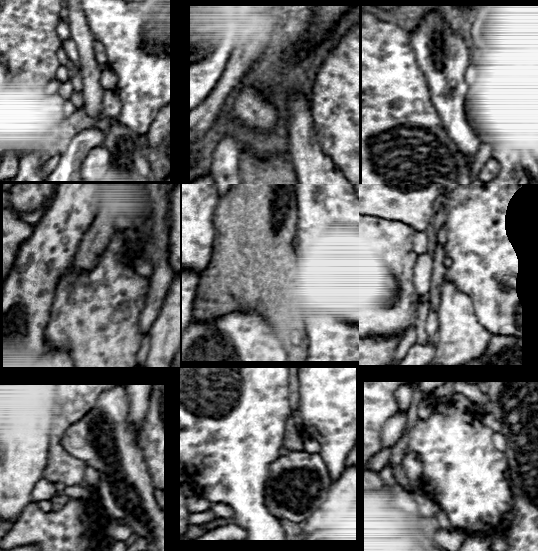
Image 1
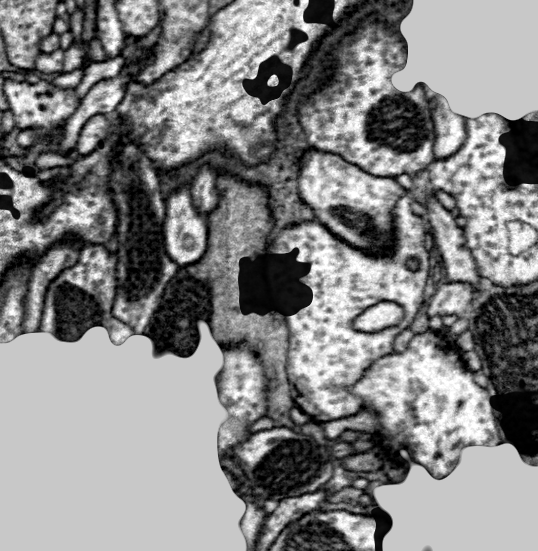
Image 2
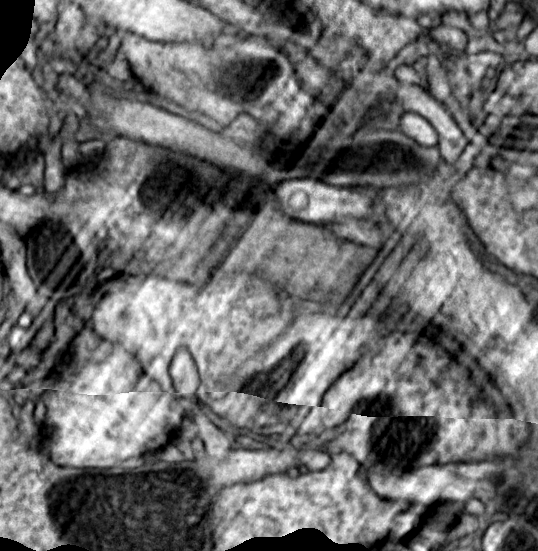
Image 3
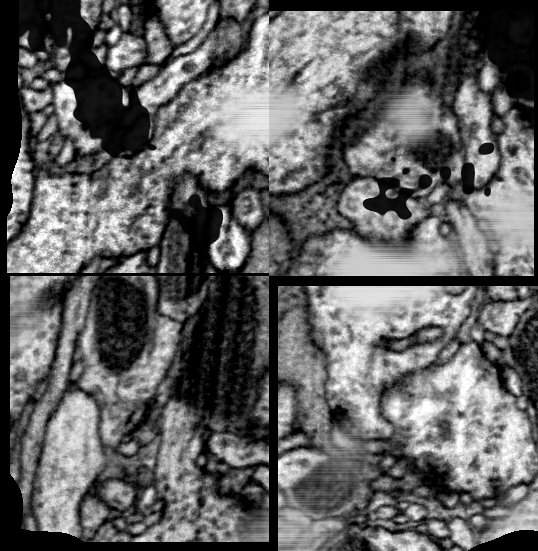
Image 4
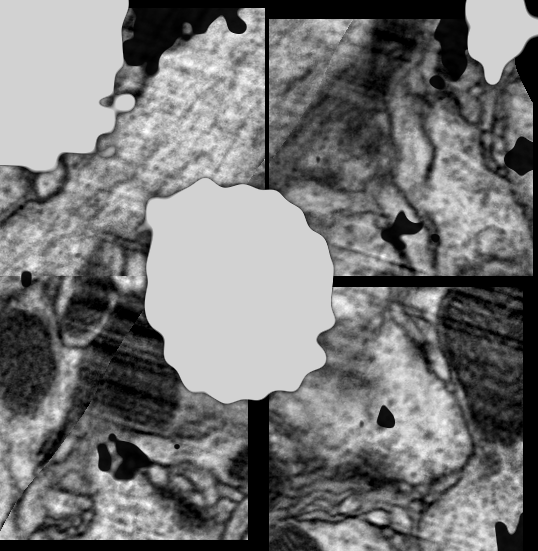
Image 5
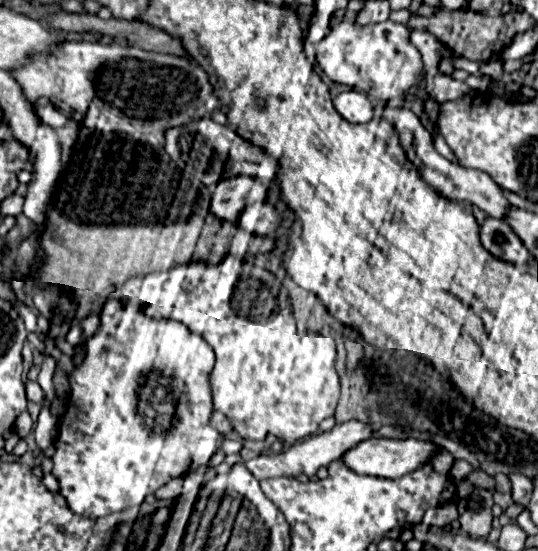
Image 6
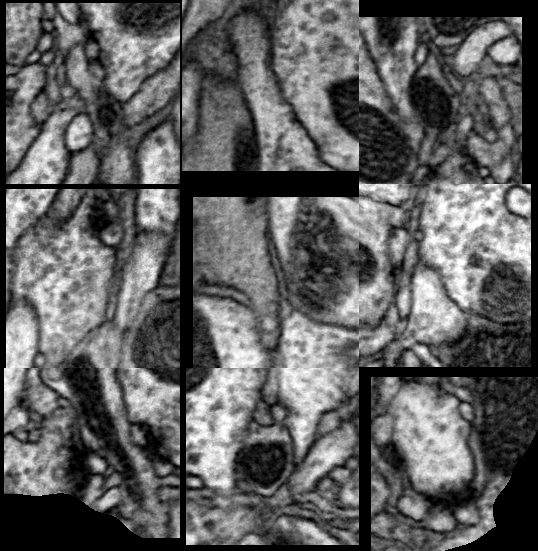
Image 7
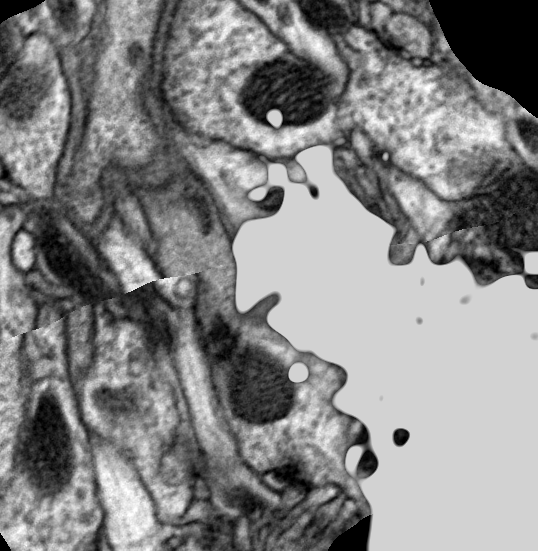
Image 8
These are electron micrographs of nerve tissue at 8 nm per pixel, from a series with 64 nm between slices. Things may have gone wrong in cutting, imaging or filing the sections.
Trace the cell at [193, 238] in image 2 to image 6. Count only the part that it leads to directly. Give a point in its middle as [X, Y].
[228, 199]

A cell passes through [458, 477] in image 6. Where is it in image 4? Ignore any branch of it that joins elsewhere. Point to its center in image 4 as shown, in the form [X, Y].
[489, 78]

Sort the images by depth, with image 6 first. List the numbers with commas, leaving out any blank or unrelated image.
6, 5, 4, 2, 3, 8, 1, 7

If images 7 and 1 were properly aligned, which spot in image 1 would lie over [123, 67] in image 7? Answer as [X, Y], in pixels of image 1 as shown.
[139, 98]

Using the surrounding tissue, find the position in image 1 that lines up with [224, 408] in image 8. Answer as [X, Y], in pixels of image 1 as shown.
[157, 413]

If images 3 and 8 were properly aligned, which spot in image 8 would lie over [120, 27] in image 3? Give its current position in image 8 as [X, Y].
[166, 536]

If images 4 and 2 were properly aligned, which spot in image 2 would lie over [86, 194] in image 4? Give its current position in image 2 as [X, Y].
[42, 195]

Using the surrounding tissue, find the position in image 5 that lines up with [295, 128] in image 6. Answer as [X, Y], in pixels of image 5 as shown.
[74, 237]

